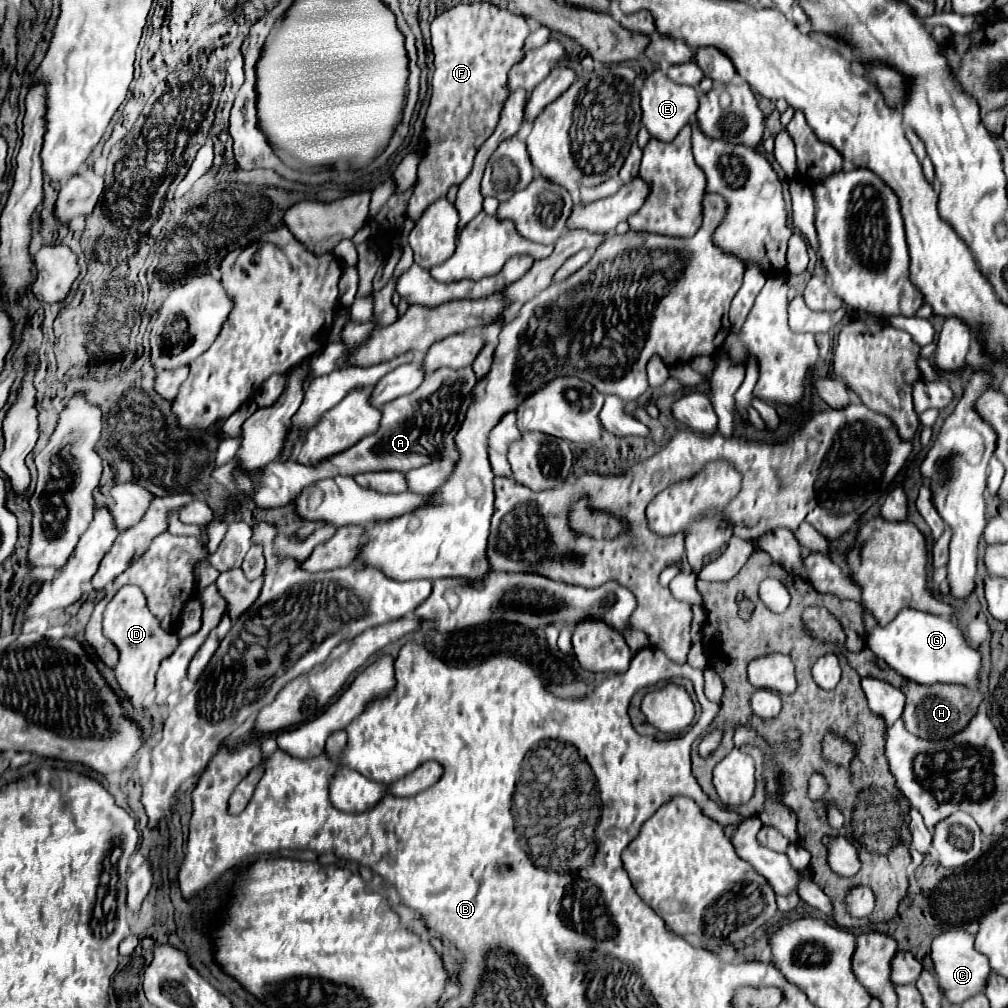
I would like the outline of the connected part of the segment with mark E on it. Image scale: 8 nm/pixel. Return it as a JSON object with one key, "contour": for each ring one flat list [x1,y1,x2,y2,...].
{"contour":[[656,70,646,78,644,88,640,90,640,98,642,98,640,100,642,124,646,126,652,138,662,140,662,142,672,142,678,136,680,128,690,124,698,108,698,92,692,86,682,86,682,84,668,80,662,70]]}

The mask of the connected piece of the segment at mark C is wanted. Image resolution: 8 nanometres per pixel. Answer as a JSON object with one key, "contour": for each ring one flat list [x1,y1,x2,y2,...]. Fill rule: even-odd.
{"contour":[[946,930,938,934,930,946,930,960,934,966,936,984,952,1004,960,1004,966,998,982,992,986,976,990,974,988,958,974,950,974,936,962,930]]}

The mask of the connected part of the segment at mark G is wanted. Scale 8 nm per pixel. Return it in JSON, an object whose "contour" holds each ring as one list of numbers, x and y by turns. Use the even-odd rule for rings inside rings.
{"contour":[[912,608,900,610,898,616,886,626,876,624,868,634,866,646,898,674,918,684,970,684,978,680,980,674,980,654,968,646,956,624,948,618]]}

